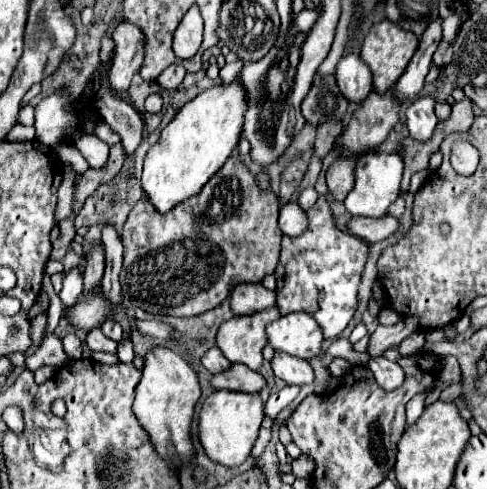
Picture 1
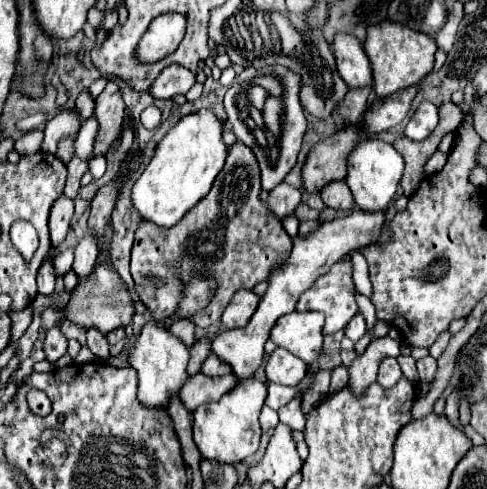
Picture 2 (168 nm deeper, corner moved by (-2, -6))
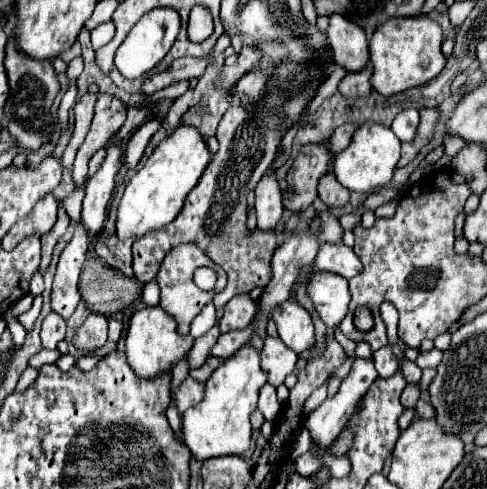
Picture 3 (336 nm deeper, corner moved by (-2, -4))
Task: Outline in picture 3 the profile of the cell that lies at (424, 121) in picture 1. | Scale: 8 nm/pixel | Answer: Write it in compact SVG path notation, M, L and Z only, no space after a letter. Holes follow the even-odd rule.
M407 108L407 110L401 110L393 124L391 124L391 130L395 132L395 136L401 140L401 142L411 142L417 134L417 126L420 122L420 110L417 108Z

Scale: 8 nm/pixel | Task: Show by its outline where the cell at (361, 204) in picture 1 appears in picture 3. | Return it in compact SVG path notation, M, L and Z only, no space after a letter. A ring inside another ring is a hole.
M363 122L353 132L351 144L341 154L335 156L335 160L333 160L333 172L335 172L337 180L347 190L369 194L371 190L375 190L375 188L391 182L393 170L395 170L397 160L399 160L399 144L401 144L399 138L387 126L383 126L379 122Z

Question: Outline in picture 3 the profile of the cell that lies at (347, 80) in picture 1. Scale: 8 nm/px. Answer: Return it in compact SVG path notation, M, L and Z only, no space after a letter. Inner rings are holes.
M341 14L329 16L327 42L333 50L335 62L345 70L359 70L369 62L369 42L365 30Z

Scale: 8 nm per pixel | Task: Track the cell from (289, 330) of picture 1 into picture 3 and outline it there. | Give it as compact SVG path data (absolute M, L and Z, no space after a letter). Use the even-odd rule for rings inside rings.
M287 300L273 308L271 318L277 324L279 338L297 354L313 348L315 328L309 312L299 306L295 300Z

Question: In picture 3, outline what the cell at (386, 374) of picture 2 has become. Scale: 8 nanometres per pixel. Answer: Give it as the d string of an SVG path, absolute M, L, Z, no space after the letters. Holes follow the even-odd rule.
M383 346L381 350L373 352L373 364L379 376L389 378L391 374L395 374L399 370L399 362L395 358L395 354L391 352L391 346Z

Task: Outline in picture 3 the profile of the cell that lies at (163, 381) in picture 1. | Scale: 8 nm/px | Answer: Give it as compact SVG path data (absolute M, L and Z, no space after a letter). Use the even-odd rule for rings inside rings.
M143 306L141 310L133 312L131 324L125 338L125 352L131 368L143 376L153 378L155 374L161 374L165 370L171 370L185 352L193 346L195 339L191 335L181 336L177 332L177 324L171 314L167 314L161 306Z

